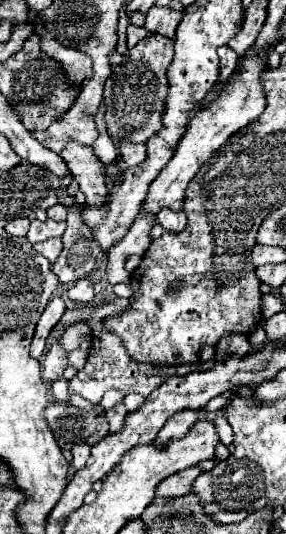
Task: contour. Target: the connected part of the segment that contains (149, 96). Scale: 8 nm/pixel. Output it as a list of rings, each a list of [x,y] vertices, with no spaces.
[[[149,35],[141,39],[129,53],[123,55],[119,65],[111,67],[111,75],[105,81],[105,125],[115,143],[121,139],[131,139],[135,143],[145,143],[151,135],[161,129],[161,113],[165,109],[167,97],[167,67],[173,59],[173,41],[161,35]]]

